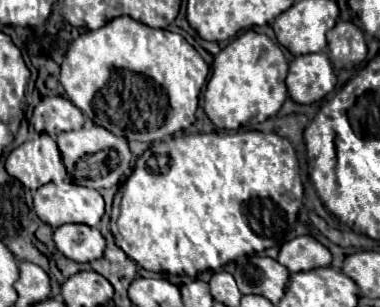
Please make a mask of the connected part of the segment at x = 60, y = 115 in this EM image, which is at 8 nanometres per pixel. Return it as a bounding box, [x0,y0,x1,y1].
[30,97,83,137]

